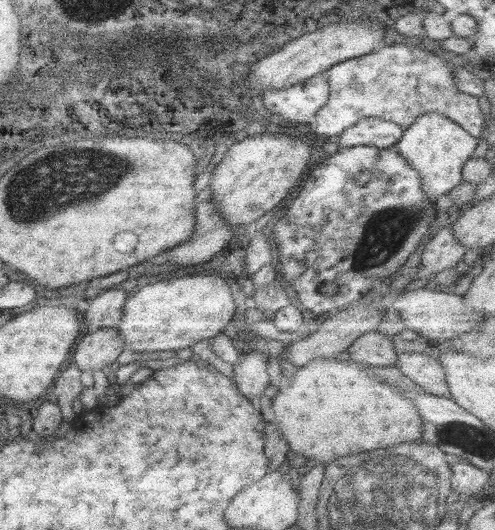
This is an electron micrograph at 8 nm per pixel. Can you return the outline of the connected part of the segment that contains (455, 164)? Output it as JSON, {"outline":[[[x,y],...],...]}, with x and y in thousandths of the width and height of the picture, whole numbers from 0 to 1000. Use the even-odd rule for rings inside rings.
{"outline":[[[859,213],[812,243],[806,264],[788,279],[846,328],[846,351],[869,379],[879,381],[883,370],[903,364],[933,343],[933,313],[956,294],[956,281],[968,268],[911,225],[883,213]]]}

